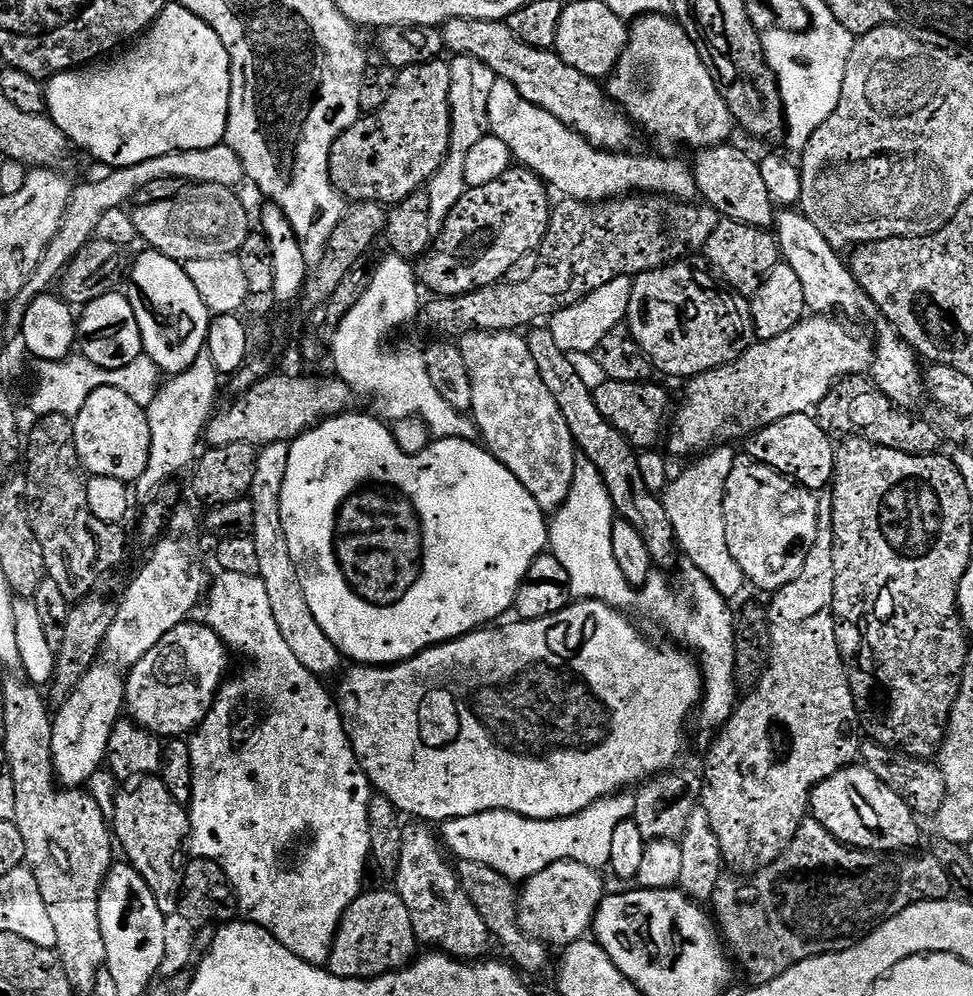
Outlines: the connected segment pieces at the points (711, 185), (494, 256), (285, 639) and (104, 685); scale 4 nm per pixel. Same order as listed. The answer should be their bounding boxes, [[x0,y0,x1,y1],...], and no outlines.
[[691,143,774,229],[418,166,550,298],[250,444,342,678],[50,666,125,788]]

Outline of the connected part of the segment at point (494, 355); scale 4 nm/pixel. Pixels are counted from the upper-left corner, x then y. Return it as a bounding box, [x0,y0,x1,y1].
[459,332,570,510]

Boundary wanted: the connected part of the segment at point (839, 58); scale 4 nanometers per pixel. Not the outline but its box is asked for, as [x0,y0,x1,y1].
[759,18,854,150]

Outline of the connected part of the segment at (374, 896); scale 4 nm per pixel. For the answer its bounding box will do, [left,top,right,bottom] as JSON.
[327,890,408,980]

